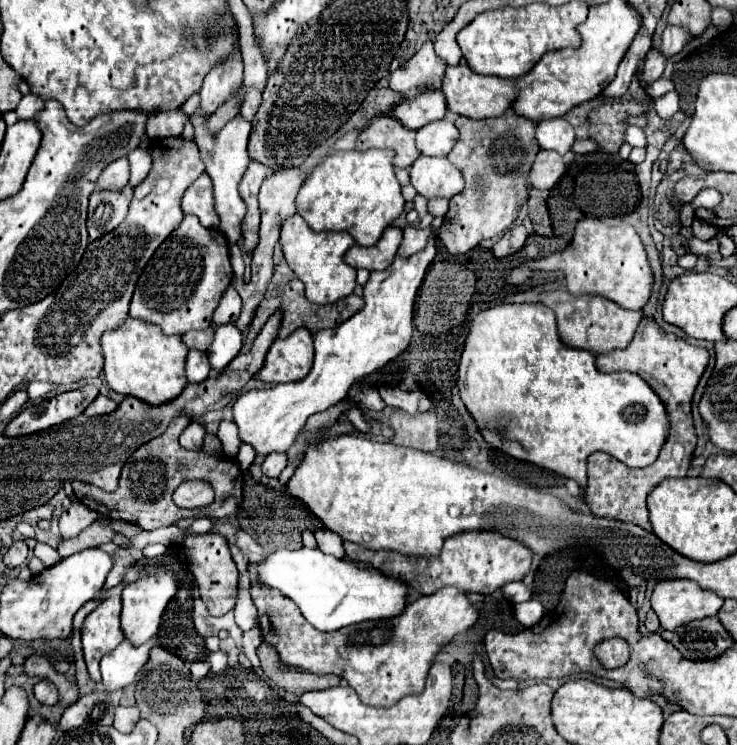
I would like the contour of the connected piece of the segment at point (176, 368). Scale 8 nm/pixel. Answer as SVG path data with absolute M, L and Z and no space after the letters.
M127 318L123 328L103 334L101 346L105 354L105 382L117 394L135 396L145 404L161 406L167 404L171 398L177 398L187 386L187 346L181 342L179 336L167 336L155 324L143 324L141 320Z

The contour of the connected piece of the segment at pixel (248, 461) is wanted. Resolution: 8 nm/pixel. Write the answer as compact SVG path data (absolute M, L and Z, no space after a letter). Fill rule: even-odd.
M241 445L239 447L239 452L236 457L236 462L239 463L239 467L242 472L248 470L255 460L255 451L250 445Z

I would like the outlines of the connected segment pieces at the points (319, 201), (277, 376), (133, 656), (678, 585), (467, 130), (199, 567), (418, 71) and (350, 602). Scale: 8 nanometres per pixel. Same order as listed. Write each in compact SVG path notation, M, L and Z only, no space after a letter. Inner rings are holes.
M389 148L385 150L365 150L365 152L337 152L329 158L325 158L313 172L311 176L305 180L303 188L297 194L297 214L309 224L311 230L315 232L349 232L355 240L355 244L359 246L375 246L377 240L381 238L383 230L387 226L391 226L391 222L403 212L405 200L401 196L401 186L393 174L393 160L395 152L391 152Z
M307 328L295 330L289 338L277 338L257 378L267 384L299 382L313 366L313 336Z
M151 638L147 644L139 648L133 648L127 640L123 640L113 652L103 656L101 674L103 674L103 680L107 680L109 692L125 688L135 680L137 672L149 660L149 650L153 648L153 644L155 644L155 638Z
M687 578L661 580L651 594L651 608L659 616L663 630L675 630L685 622L715 616L721 606L721 596Z
M513 110L487 120L457 116L455 126L461 136L447 158L463 172L465 190L451 198L443 226L435 230L433 236L439 238L451 254L465 254L481 240L499 236L513 224L521 206L527 202L527 172L541 148L535 140L535 122L517 116ZM475 174L483 178L483 190L475 188Z
M213 532L200 535L187 533L185 540L183 540L183 548L185 556L189 560L189 570L193 572L195 580L199 584L201 600L205 602L207 610L211 612L211 616L223 616L229 610L233 610L235 598L237 598L239 572L237 572L237 566L235 566L233 558L231 558L227 540L220 534Z
M425 42L421 50L407 60L399 70L395 70L389 78L389 88L393 92L407 92L417 86L435 86L441 88L441 78L445 72L443 60L435 56L433 42Z
M301 548L295 552L275 550L261 564L257 564L257 572L259 572L261 584L281 590L287 598L291 598L297 604L297 608L301 610L301 614L305 616L305 620L309 624L313 624L313 628L317 628L317 630L339 630L343 626L357 624L363 620L395 618L407 606L409 588L401 578L393 578L393 576L387 576L387 574L383 574L379 570L371 570L371 568L359 568L347 560L339 560L335 556L323 554L319 548Z

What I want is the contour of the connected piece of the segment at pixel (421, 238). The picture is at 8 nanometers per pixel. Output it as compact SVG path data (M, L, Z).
M405 226L405 228L403 228L403 242L401 242L397 254L407 258L407 256L423 250L429 240L431 240L431 228L419 230L419 228L415 228L415 226Z

